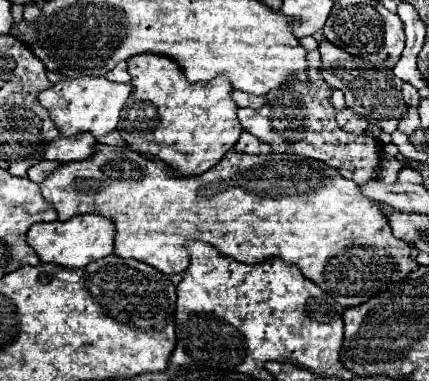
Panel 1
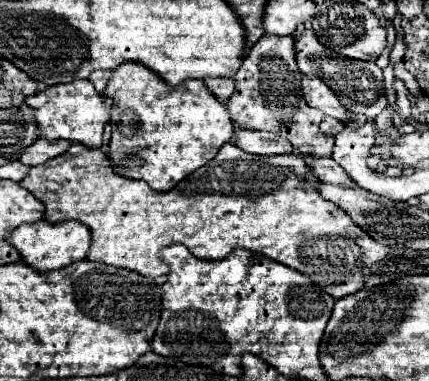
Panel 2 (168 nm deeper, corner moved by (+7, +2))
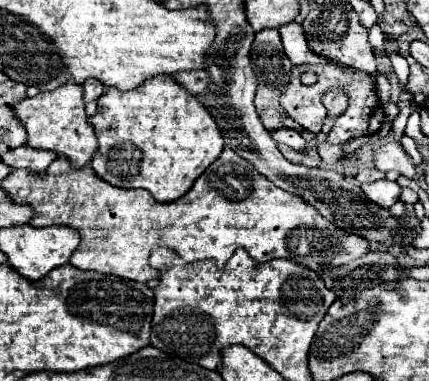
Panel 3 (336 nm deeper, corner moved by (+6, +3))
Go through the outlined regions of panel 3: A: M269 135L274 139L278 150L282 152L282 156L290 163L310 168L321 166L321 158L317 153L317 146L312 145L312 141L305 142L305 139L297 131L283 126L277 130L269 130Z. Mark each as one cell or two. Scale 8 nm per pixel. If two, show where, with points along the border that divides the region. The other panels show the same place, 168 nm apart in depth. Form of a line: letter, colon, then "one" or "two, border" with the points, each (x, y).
A: two, border (305, 142), (300, 149), (291, 148), (282, 142), (276, 143)

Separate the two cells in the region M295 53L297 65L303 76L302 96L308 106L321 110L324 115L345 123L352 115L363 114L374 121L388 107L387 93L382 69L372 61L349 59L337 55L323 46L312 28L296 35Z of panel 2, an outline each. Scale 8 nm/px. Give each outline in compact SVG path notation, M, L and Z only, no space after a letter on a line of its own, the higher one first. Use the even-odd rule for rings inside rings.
M312 28L306 29L300 35L296 35L295 53L297 65L303 75L317 77L332 88L345 109L350 114L363 114L366 119L374 121L381 112L388 107L387 93L382 69L372 61L360 61L349 59L346 56L337 55L334 51L323 46Z
M303 75L301 79L302 96L304 96L308 106L321 110L324 115L333 117L341 123L345 123L352 114L345 109L337 95L332 92L325 82L317 77Z

